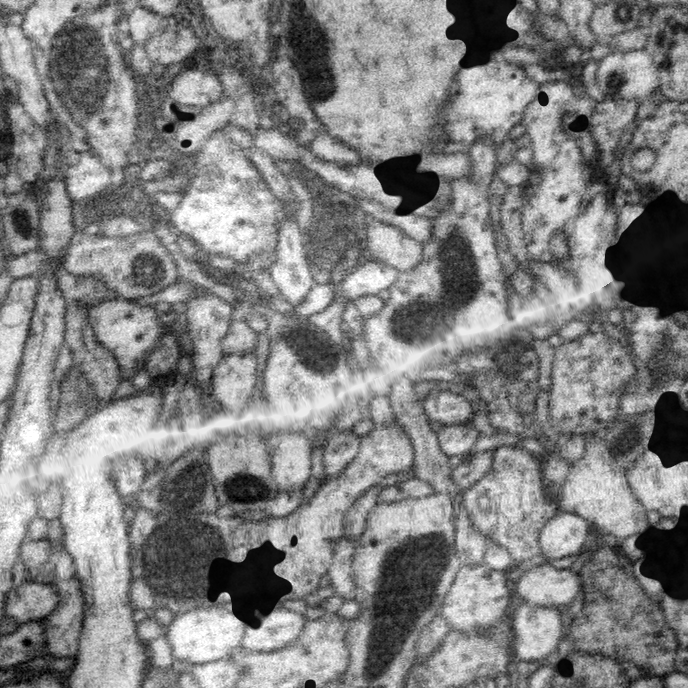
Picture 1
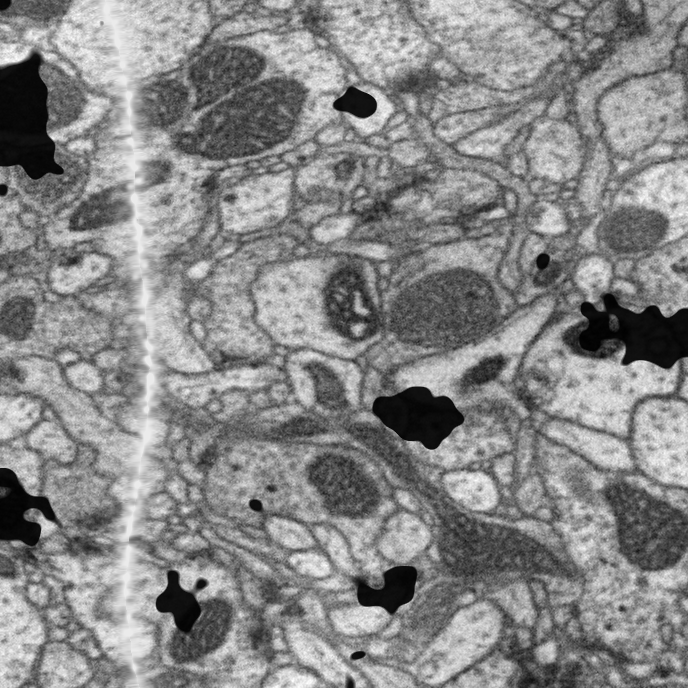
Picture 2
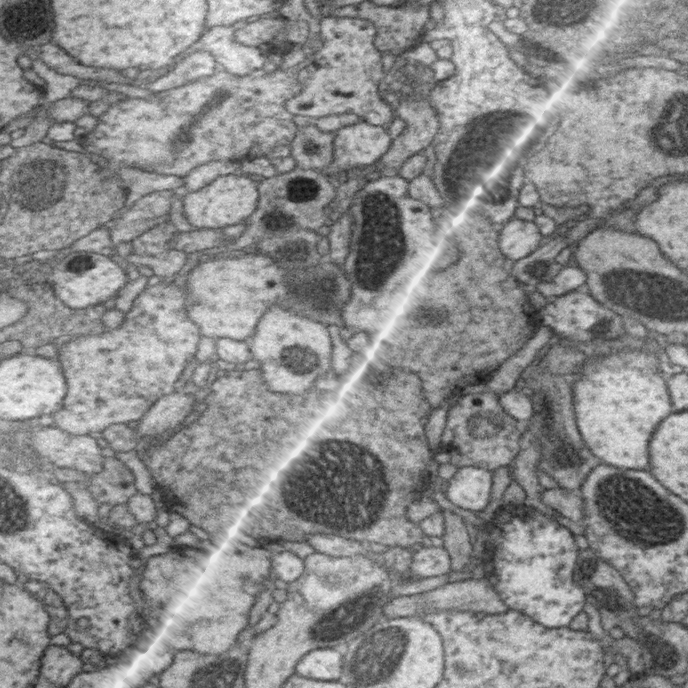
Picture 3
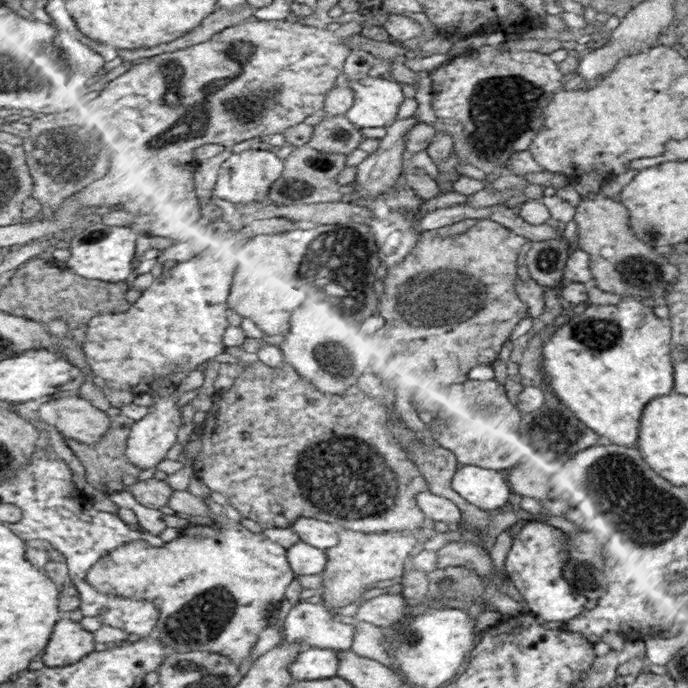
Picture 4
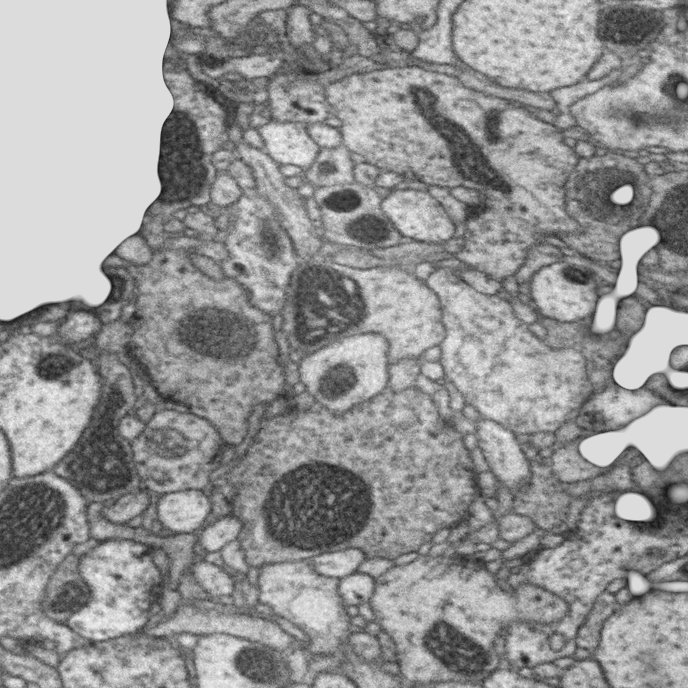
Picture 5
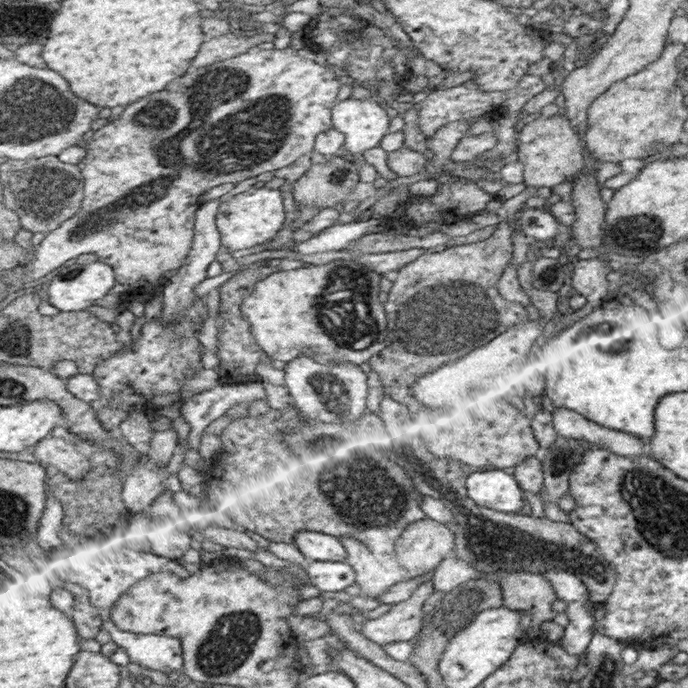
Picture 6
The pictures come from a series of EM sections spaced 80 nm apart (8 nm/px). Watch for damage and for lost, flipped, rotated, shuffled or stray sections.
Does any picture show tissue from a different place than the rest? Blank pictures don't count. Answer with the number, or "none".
1

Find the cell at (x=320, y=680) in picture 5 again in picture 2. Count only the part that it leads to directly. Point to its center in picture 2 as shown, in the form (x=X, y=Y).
(x=287, y=684)

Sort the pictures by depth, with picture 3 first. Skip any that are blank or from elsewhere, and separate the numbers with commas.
3, 5, 4, 6, 2

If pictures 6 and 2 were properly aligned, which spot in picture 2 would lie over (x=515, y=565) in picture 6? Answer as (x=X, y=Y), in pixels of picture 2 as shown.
(x=489, y=565)

